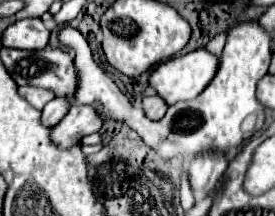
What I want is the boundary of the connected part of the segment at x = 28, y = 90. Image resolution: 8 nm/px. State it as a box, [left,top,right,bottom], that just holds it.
[19,86,55,110]

